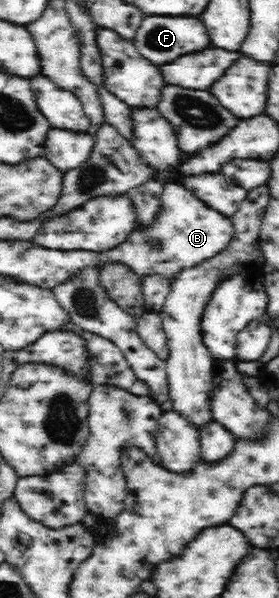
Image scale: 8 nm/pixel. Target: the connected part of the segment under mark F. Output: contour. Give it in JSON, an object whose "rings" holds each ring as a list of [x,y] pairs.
{"rings":[[[146,17],[139,29],[135,30],[133,45],[141,57],[159,66],[171,63],[181,55],[207,49],[211,39],[207,35],[207,27],[197,17]]]}

